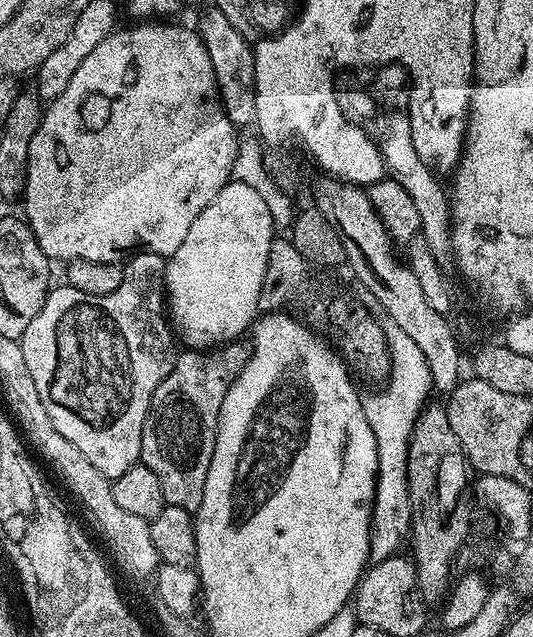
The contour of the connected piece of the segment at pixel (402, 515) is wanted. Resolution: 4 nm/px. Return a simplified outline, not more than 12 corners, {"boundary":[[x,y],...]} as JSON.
{"boundary":[[388,326],[377,441],[371,563],[411,534],[407,454],[432,394],[429,361]]}

